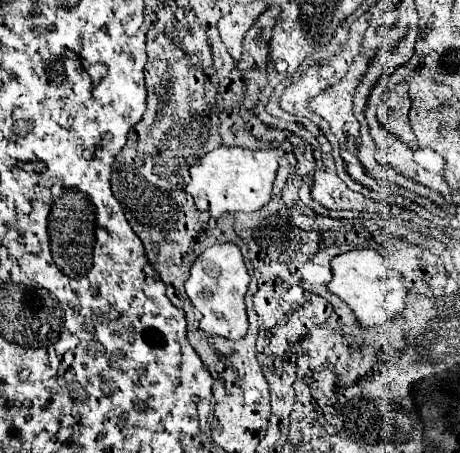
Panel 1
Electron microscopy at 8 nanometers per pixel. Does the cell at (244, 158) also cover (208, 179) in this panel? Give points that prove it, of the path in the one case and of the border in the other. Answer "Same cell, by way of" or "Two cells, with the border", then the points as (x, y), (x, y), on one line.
Same cell, by way of (229, 168)

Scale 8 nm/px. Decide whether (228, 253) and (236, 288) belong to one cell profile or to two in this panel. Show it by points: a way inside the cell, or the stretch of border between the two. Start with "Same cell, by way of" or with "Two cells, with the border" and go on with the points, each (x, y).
Same cell, by way of (231, 271)

